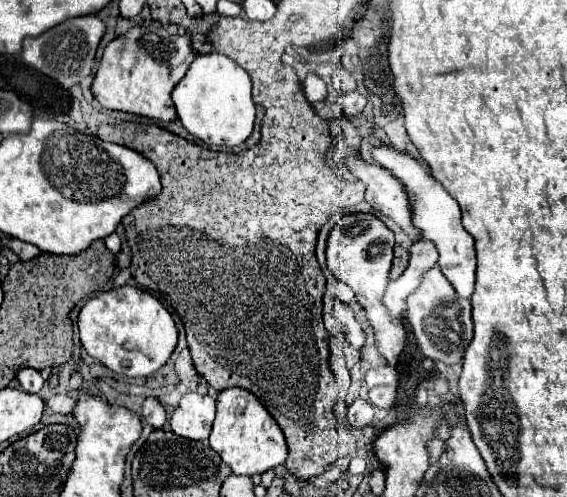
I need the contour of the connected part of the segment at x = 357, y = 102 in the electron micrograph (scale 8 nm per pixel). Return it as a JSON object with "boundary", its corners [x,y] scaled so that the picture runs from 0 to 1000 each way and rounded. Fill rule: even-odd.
{"boundary":[[[631,181],[603,185],[603,189],[596,189],[596,209],[603,209],[603,217],[614,233],[631,233],[646,213],[646,197]]]}

